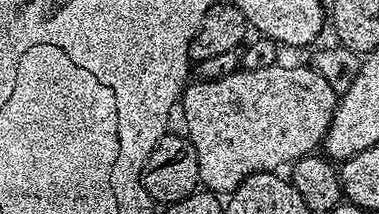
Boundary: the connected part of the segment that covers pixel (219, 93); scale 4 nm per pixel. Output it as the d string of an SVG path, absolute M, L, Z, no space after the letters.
M277 62L266 69L239 70L217 80L199 80L189 83L182 93L186 135L198 154L200 184L207 191L230 194L250 174L276 172L280 167L291 165L303 156L311 156L324 143L338 94L318 74L315 67L283 68Z

